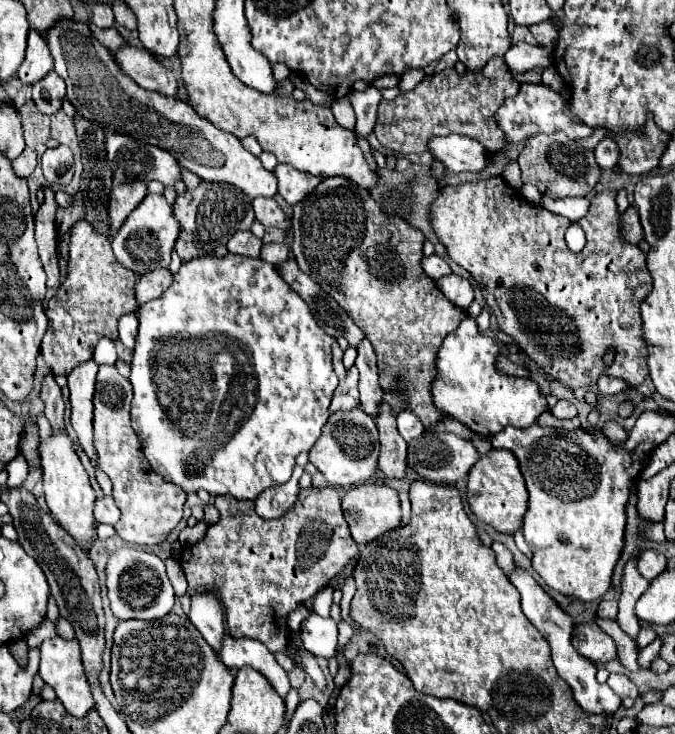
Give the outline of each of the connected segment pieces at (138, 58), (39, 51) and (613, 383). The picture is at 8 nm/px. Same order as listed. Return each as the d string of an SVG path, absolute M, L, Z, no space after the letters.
M125 44L113 54L113 58L115 58L117 66L141 88L155 90L155 92L161 92L167 96L177 94L175 74L169 68L165 68L163 64L159 64L149 50Z
M31 28L29 40L27 40L27 56L17 70L17 78L23 84L33 84L45 78L45 74L49 74L51 70L53 70L53 58L49 54L49 46L39 36L39 32Z
M601 374L599 380L597 380L597 386L599 386L599 392L605 394L605 396L613 396L613 394L619 394L619 392L625 392L629 388L629 384L621 378L611 378L607 374Z

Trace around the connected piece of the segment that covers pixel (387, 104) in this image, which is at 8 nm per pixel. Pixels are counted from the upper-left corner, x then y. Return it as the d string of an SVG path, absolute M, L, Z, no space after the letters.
M491 58L483 70L457 74L455 68L445 68L425 76L411 92L401 92L395 100L381 100L377 108L375 136L387 150L399 154L421 154L429 146L429 138L463 134L479 140L491 154L506 150L505 137L493 114L501 102L519 90L519 82L507 70L503 58Z

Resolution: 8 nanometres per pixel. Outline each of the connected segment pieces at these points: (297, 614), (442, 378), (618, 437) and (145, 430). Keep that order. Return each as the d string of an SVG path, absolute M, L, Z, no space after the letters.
M297 606L297 610L287 618L287 622L289 622L289 628L291 628L291 632L293 634L297 634L299 632L299 628L301 628L301 622L307 618L305 614L309 614L309 608L307 606Z
M465 318L465 322L445 338L437 356L437 378L431 386L435 406L479 436L493 436L505 426L531 426L537 422L537 416L547 410L547 400L541 394L539 384L529 378L499 372L495 368L497 358L497 342L479 332L473 318Z
M615 420L605 422L601 430L603 430L603 434L605 434L611 442L623 442L623 440L627 440L627 432L625 432L625 428L623 428L619 422L615 422Z
M227 254L223 258L193 258L183 262L179 272L173 276L173 284L163 292L161 298L139 306L137 318L139 334L131 360L131 384L135 394L131 402L131 424L151 468L165 480L181 486L185 492L207 490L213 496L231 494L239 500L255 500L263 490L285 484L291 478L297 454L309 452L321 436L321 428L331 414L329 404L333 390L337 388L337 376L331 366L333 338L313 320L307 302L281 280L277 268L261 258L245 258L239 254Z

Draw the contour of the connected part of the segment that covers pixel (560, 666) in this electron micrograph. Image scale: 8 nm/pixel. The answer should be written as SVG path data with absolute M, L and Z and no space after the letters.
M517 568L509 580L517 586L519 594L521 594L521 608L523 614L529 618L529 622L543 634L543 638L549 642L551 646L551 658L553 664L557 668L557 674L571 686L575 702L583 708L589 710L589 714L613 714L619 708L619 696L609 688L603 686L595 680L595 664L591 664L587 658L583 658L577 650L573 650L571 646L571 632L573 632L573 620L569 614L565 614L553 600L551 596L533 580L533 576L529 576L525 570Z

